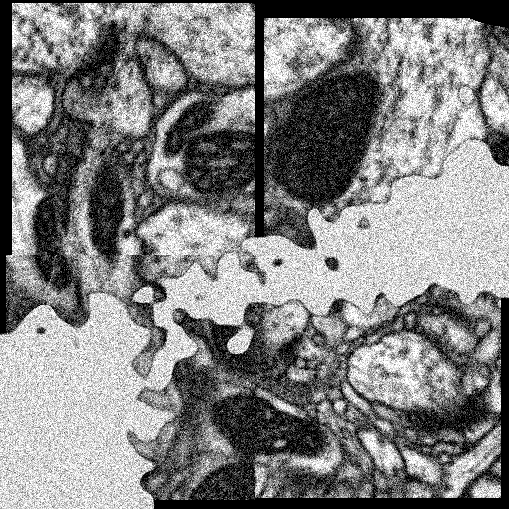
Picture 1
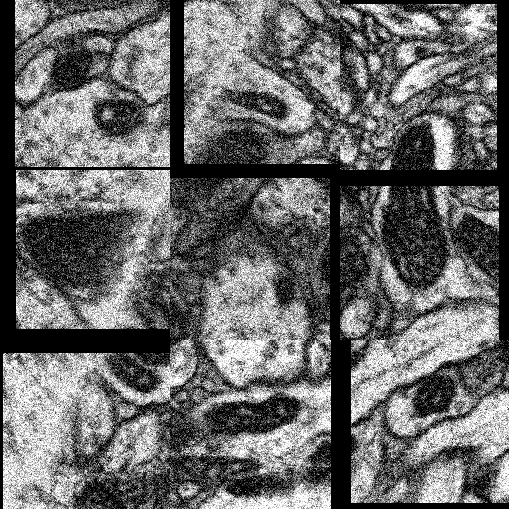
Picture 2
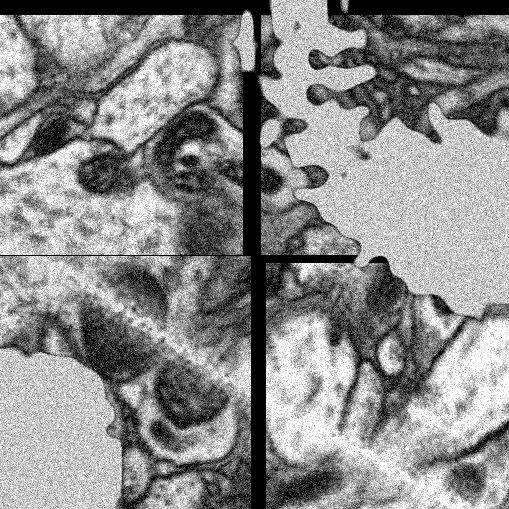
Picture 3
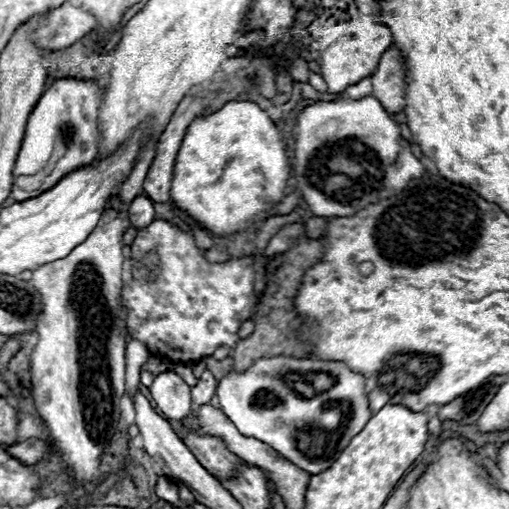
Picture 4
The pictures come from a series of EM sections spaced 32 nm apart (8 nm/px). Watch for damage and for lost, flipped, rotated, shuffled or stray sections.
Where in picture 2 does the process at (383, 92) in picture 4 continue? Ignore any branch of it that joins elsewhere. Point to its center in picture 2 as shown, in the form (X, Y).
(97, 425)

